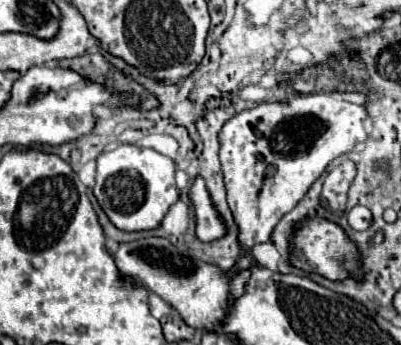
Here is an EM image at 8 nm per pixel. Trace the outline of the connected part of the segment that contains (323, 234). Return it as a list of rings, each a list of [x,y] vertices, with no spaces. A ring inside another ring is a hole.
[[[307,219],[297,227],[297,231],[291,235],[291,255],[293,255],[293,265],[301,267],[305,271],[319,273],[327,279],[345,279],[349,271],[357,271],[359,267],[359,251],[355,243],[349,243],[349,237],[337,227],[335,223],[327,219]]]

